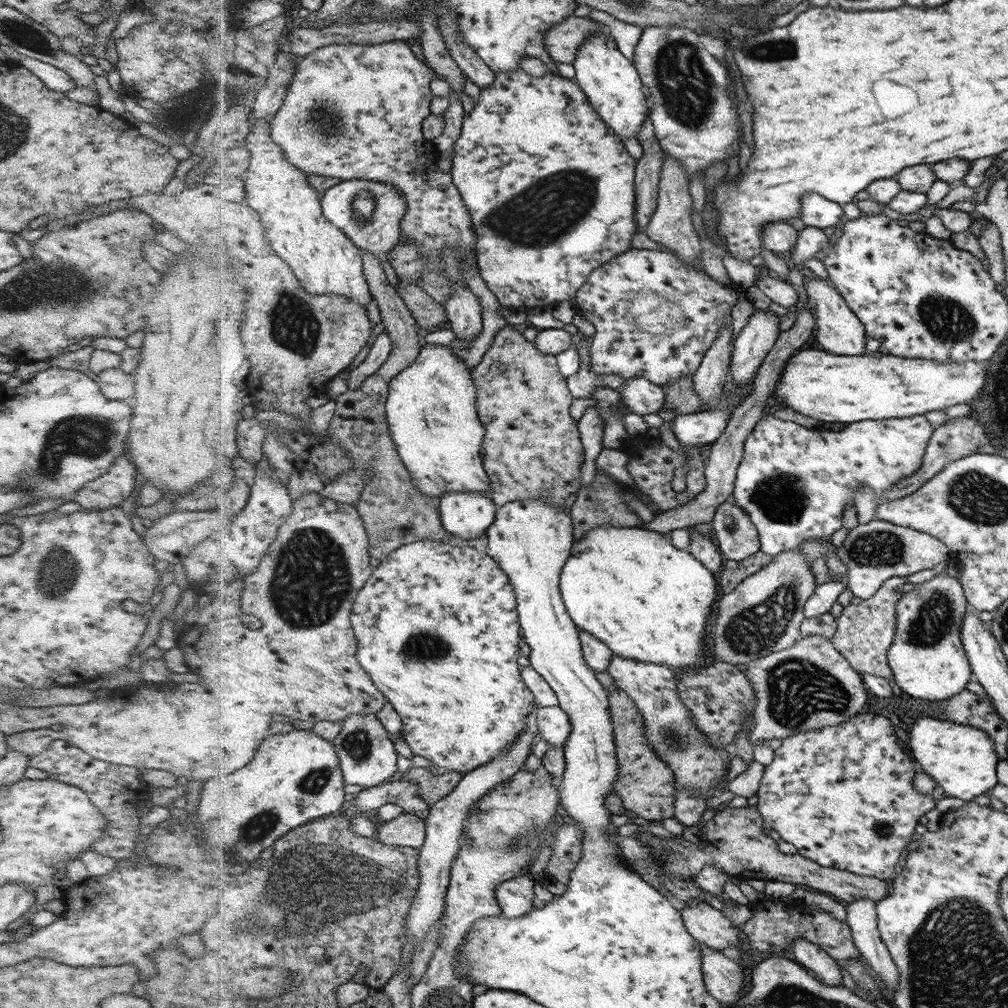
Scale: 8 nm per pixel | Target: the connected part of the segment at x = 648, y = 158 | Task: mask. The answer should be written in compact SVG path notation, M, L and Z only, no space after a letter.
M646 87L643 91L648 101L648 111L646 111L644 125L636 135L636 139L643 148L639 167L636 168L636 220L639 231L645 230L656 210L659 180L665 160L665 153L659 145L658 137L654 135L654 126L650 119L652 98L650 98Z

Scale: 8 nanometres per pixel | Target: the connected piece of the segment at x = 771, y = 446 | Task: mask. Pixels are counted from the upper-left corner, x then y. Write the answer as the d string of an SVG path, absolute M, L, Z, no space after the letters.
M764 414L745 440L730 501L750 515L759 534L762 552L773 557L779 552L796 549L806 540L829 538L840 530L844 508L854 504L854 494L860 486L870 486L874 496L881 498L900 480L914 475L923 464L933 434L934 428L927 417L918 414L908 418L851 422L839 431L823 427L807 429Z

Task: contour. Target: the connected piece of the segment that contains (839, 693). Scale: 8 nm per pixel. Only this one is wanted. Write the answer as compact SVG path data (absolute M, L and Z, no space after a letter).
M818 635L803 636L790 649L777 651L764 658L746 663L744 673L754 684L755 696L758 697L750 742L774 740L774 738L782 740L815 728L847 723L848 720L859 715L860 710L868 702L868 694L862 684L862 678L856 674L853 665L832 645L831 641L828 641L828 638Z

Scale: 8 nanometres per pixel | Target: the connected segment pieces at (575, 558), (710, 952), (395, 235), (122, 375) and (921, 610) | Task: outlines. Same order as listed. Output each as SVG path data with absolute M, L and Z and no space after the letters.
M602 524L576 541L563 566L559 581L563 604L579 630L590 632L613 655L628 660L662 664L674 671L700 668L708 654L704 646L708 620L712 616L716 578L699 558L687 549L678 550L664 540L664 533L637 526Z
M702 945L702 963L704 979L711 995L714 996L716 1000L726 1004L738 1002L740 992L742 992L742 988L744 988L744 976L738 964L730 958L727 958L722 951L710 948L706 945Z
M344 180L331 188L323 197L323 209L328 220L343 229L363 250L371 250L382 263L384 272L392 286L397 287L399 274L391 263L391 252L401 243L403 220L408 212L408 201L404 193L382 180Z
M119 366L99 372L96 383L99 385L101 393L109 399L133 401L135 396L133 376L124 372Z
M940 566L938 575L932 581L922 583L918 589L903 593L898 605L898 624L895 632L895 643L887 653L892 674L896 677L898 686L914 698L929 702L943 702L959 692L966 690L970 680L970 660L963 646L962 625L964 616L969 611L967 596L962 592L962 584L955 577L946 573Z

